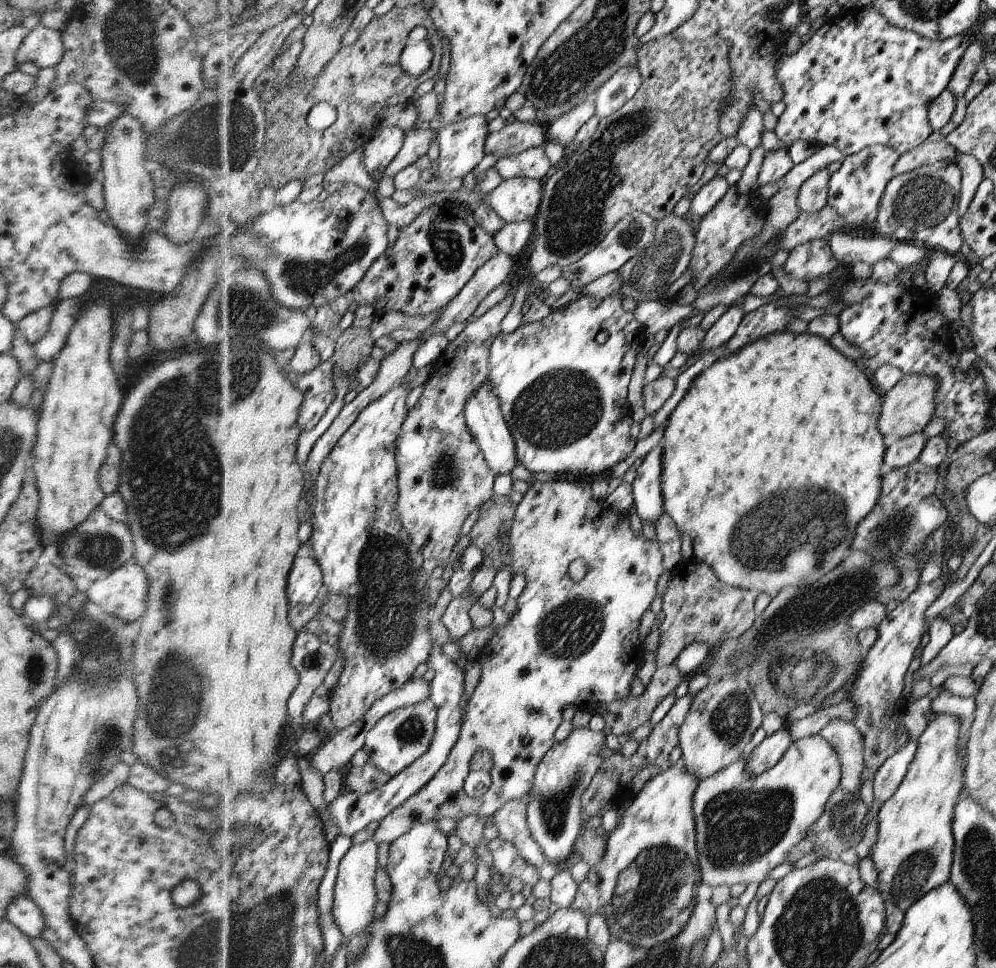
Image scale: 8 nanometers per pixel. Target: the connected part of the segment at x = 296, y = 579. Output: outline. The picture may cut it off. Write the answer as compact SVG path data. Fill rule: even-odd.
M298 557L296 566L292 570L292 582L290 582L290 594L294 602L292 606L314 604L316 598L320 597L325 590L325 574L322 565L316 558Z

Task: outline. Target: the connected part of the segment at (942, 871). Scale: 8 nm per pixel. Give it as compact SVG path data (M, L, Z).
M936 713L935 718L928 721L927 729L917 739L918 748L904 780L900 783L898 790L886 802L883 802L876 818L879 831L870 857L878 872L877 888L885 899L899 906L902 912L906 912L919 898L951 878L951 866L955 854L955 837L952 834L951 818L955 804L959 800L958 792L962 788L958 782L958 776L963 769L962 759L966 756L966 751L958 754L956 750L956 744L960 738L958 732L960 732L960 723L957 718L949 714Z

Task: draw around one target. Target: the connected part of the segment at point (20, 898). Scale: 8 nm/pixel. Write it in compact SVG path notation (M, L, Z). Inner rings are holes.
M24 893L11 898L5 910L5 918L30 939L39 937L44 926L44 915L38 905Z

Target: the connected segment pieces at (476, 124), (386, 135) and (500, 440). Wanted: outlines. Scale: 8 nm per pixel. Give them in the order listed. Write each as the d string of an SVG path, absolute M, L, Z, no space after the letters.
M474 115L459 123L440 127L440 164L433 169L435 176L441 176L444 182L454 178L464 178L480 164L485 155L485 140L489 135L486 115Z
M386 127L364 146L365 163L374 180L382 177L404 148L408 133L399 127Z
M490 378L483 385L479 386L477 393L472 395L468 401L467 421L470 427L471 434L475 437L475 442L478 444L492 470L497 470L498 474L510 474L512 468L517 462L515 453L515 442L512 433L509 431L509 426L506 424L505 418L501 413L498 395L493 391L493 386L490 384Z

